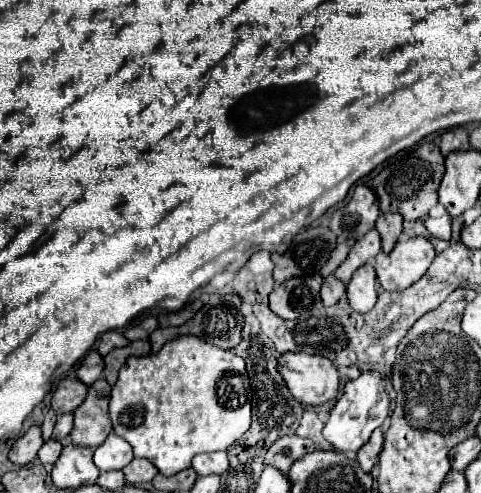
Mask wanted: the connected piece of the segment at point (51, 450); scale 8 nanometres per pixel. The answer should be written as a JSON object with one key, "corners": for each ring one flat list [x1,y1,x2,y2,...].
{"corners":[[46,441,44,445,42,445,42,449,38,451,38,459,44,463,44,465,52,465,52,463,56,463,58,461,58,457,60,457,60,451,62,451,62,445,58,443,58,441]]}

